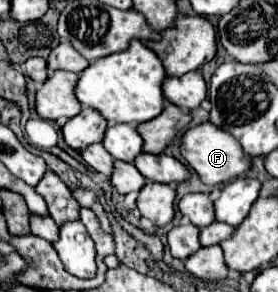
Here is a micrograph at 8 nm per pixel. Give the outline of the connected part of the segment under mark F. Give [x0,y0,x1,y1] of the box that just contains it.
[179,121,251,185]

